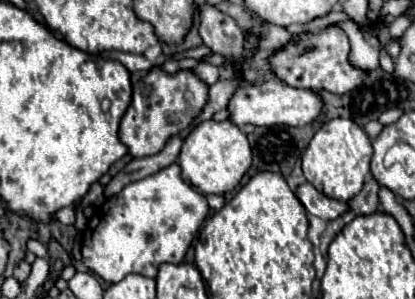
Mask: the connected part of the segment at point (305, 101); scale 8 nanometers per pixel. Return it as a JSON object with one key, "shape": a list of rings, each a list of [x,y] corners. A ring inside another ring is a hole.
{"shape":[[[278,77],[266,81],[264,85],[248,85],[248,87],[238,87],[234,91],[234,97],[230,97],[228,101],[228,113],[230,113],[230,121],[238,127],[244,127],[248,123],[252,125],[294,125],[294,127],[302,127],[308,125],[310,121],[314,121],[320,115],[322,109],[322,101],[308,89],[296,89],[296,87],[288,87],[284,81],[280,81]]]}

